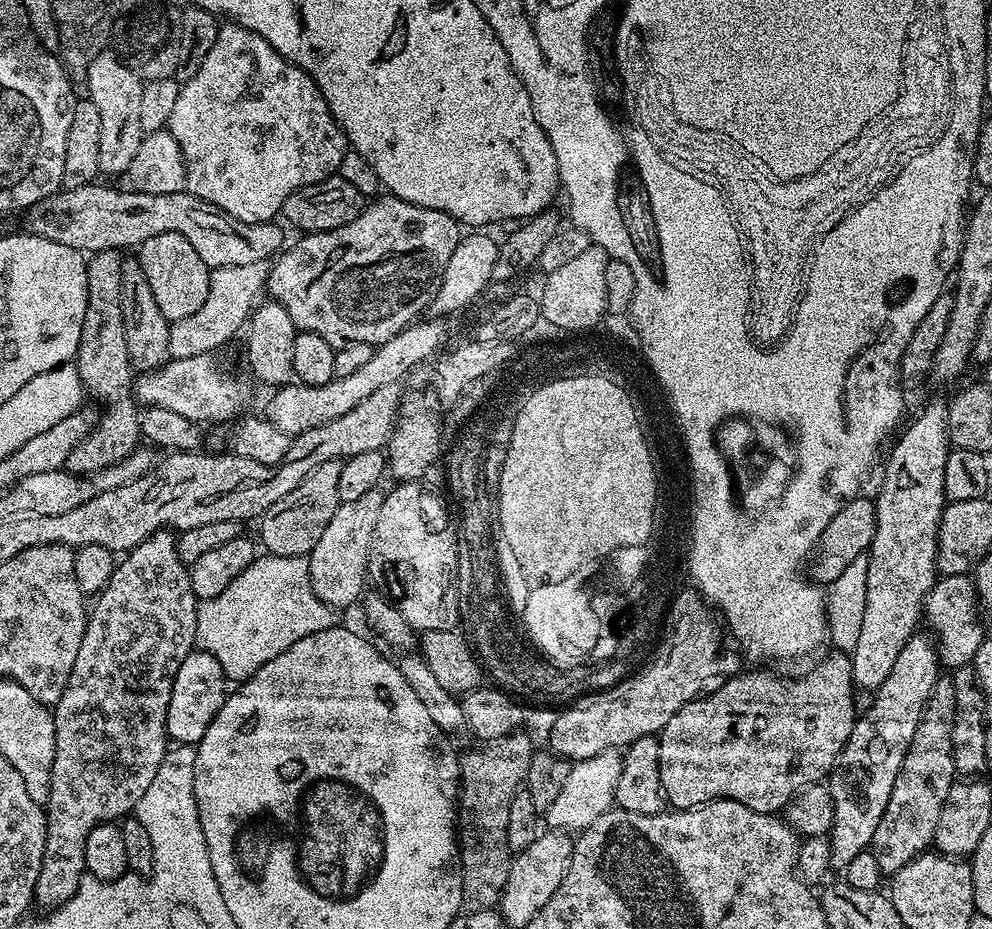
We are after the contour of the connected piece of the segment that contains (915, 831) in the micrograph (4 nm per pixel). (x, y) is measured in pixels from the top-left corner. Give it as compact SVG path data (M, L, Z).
M944 674L937 682L931 699L928 700L924 719L920 721L912 744L908 748L898 782L894 784L894 794L890 796L890 806L886 808L886 814L880 819L880 825L870 841L871 847L880 857L881 873L895 874L914 857L933 847L942 810L958 776L952 743L952 727L956 716L956 684L948 674Z

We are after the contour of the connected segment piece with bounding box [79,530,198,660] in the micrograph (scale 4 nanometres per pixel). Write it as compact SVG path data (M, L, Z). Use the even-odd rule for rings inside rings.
M159 531L128 552L126 559L128 561L121 568L119 565L115 569L99 597L101 600L96 604L96 612L94 608L84 629L84 641L79 650L79 657L84 660L104 656L104 640L108 640L108 636L120 636L120 628L140 628L140 624L148 628L148 624L164 624L164 616L176 616L176 624L196 628L198 601L192 574L189 565L180 558L177 537L171 531ZM184 612L188 612L188 616L184 616ZM136 616L140 616L140 620L136 620Z

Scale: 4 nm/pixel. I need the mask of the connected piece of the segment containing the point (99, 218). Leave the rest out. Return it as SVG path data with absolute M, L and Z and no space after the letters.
M94 182L83 184L82 187L66 188L52 196L41 197L32 208L35 218L30 222L31 233L85 254L124 250L126 246L134 248L158 234L178 233L194 246L204 264L212 270L250 268L262 260L271 261L285 247L284 232L279 223L236 223L220 208L186 190L174 194L146 194L139 190L126 192L98 185Z

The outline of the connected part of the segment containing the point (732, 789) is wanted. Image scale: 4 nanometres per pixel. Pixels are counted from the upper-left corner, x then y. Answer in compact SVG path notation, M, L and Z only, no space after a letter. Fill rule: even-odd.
M836 652L833 656L826 657L817 668L810 669L801 680L783 680L782 677L775 676L772 672L744 672L741 676L730 677L723 684L724 681L707 694L682 706L682 710L678 710L678 714L674 714L674 718L670 718L670 722L664 727L663 732L659 733L661 783L665 786L667 803L673 809L699 808L711 800L737 800L759 812L779 813L781 810L787 809L788 805L804 789L819 785L820 779L835 764L837 767L845 746L849 740L853 739L854 729L857 727L856 700L852 697L852 688L854 689L852 662L845 653L843 656L842 653Z

